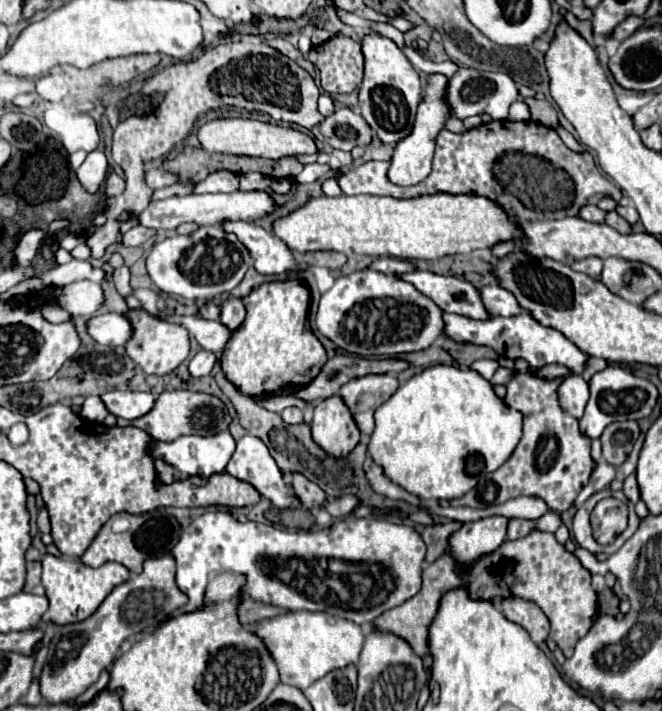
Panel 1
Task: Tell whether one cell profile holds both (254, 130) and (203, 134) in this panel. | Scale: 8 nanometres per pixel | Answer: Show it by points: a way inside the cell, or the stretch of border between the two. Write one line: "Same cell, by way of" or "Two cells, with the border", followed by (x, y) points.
Same cell, by way of (229, 129)

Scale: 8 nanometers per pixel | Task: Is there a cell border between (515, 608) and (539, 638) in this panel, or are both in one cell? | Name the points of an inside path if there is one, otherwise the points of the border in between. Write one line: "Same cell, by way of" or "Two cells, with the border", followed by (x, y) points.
Same cell, by way of (526, 622)

